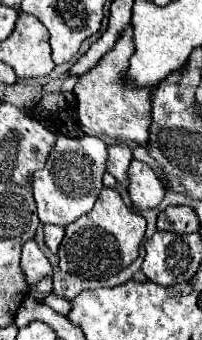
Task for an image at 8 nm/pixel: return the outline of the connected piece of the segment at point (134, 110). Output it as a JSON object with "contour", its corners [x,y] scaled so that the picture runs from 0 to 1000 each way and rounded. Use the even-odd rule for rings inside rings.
{"contour":[[[634,76],[574,135],[495,171],[495,182],[436,206],[366,259],[386,288],[386,347],[416,371],[485,394],[525,394],[564,412],[653,412],[683,429],[723,424],[733,412],[733,371],[743,371],[743,265],[723,271],[644,271],[644,259],[594,259],[574,247],[574,224],[634,200],[634,165],[653,165],[653,82]]]}

